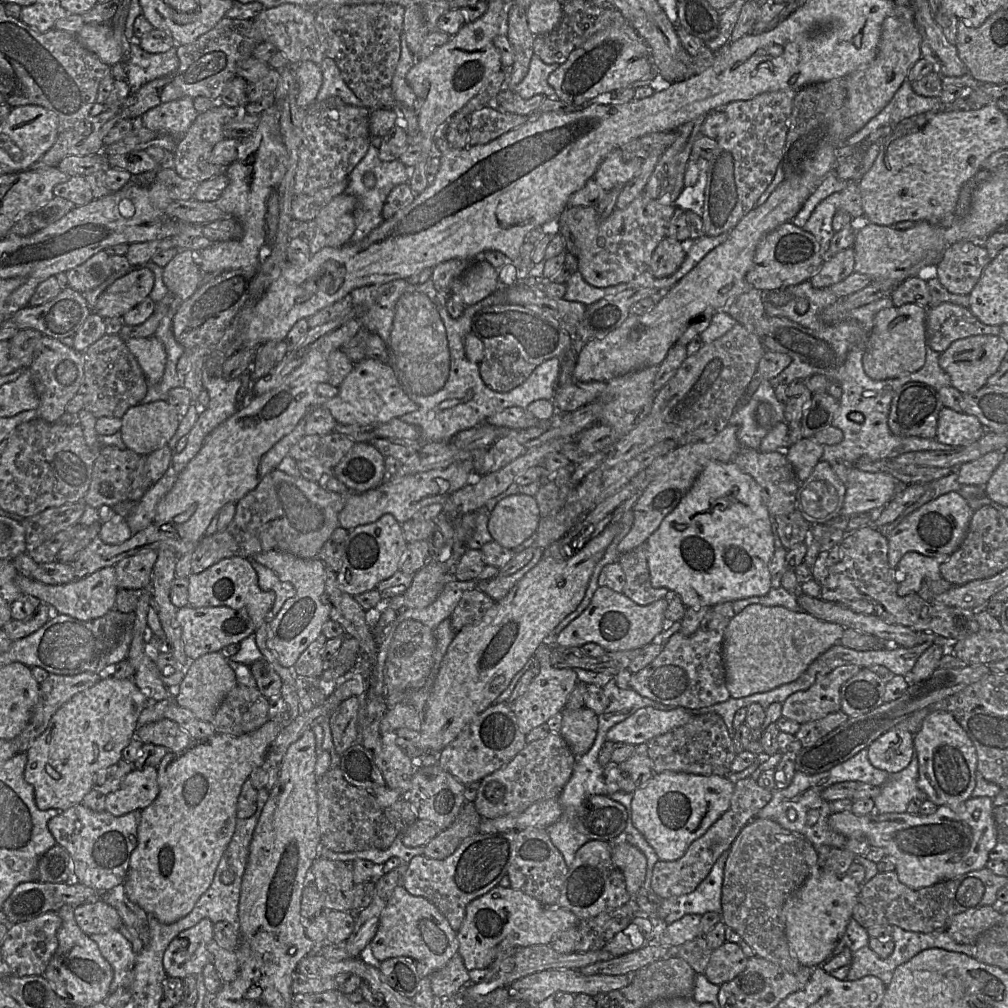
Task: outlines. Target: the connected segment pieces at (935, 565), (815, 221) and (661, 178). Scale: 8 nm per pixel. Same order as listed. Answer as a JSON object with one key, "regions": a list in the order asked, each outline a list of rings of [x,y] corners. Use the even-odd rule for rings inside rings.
{"regions":[[[[918,552],[904,554],[895,568],[898,596],[918,593],[924,580],[940,580],[940,565],[947,561],[949,556],[928,557]]],[[[836,192],[820,202],[802,228],[810,232],[817,239],[820,244],[821,253],[826,257],[831,239],[835,233],[832,227],[832,220],[839,208],[840,199],[841,193]]],[[[705,117],[692,120],[678,129],[678,137],[660,157],[642,194],[662,205],[673,205],[684,189],[684,174],[695,140]]]]}

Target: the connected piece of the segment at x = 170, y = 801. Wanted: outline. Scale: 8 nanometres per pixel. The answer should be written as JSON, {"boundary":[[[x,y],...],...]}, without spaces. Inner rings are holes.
{"boundary":[[[269,719],[257,730],[240,736],[216,733],[206,739],[192,739],[191,743],[184,750],[179,752],[169,751],[163,757],[158,766],[159,794],[152,804],[141,811],[141,820],[138,826],[138,845],[131,854],[128,873],[123,883],[128,898],[143,909],[149,916],[156,917],[157,920],[163,924],[174,923],[188,915],[199,898],[208,890],[213,881],[218,864],[235,832],[237,803],[242,786],[244,782],[250,778],[250,774],[255,768],[266,766],[266,754],[270,746],[281,730],[288,724],[289,723],[286,722]]]}

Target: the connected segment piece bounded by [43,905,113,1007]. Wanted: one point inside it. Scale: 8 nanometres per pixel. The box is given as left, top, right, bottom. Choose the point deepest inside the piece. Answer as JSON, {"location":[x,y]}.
{"location":[77,971]}

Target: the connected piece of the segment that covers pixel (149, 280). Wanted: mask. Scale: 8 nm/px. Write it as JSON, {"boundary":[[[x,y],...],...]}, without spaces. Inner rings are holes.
{"boundary":[[[146,267],[134,268],[105,289],[94,313],[102,318],[122,317],[145,300],[153,287],[153,272]]]}

